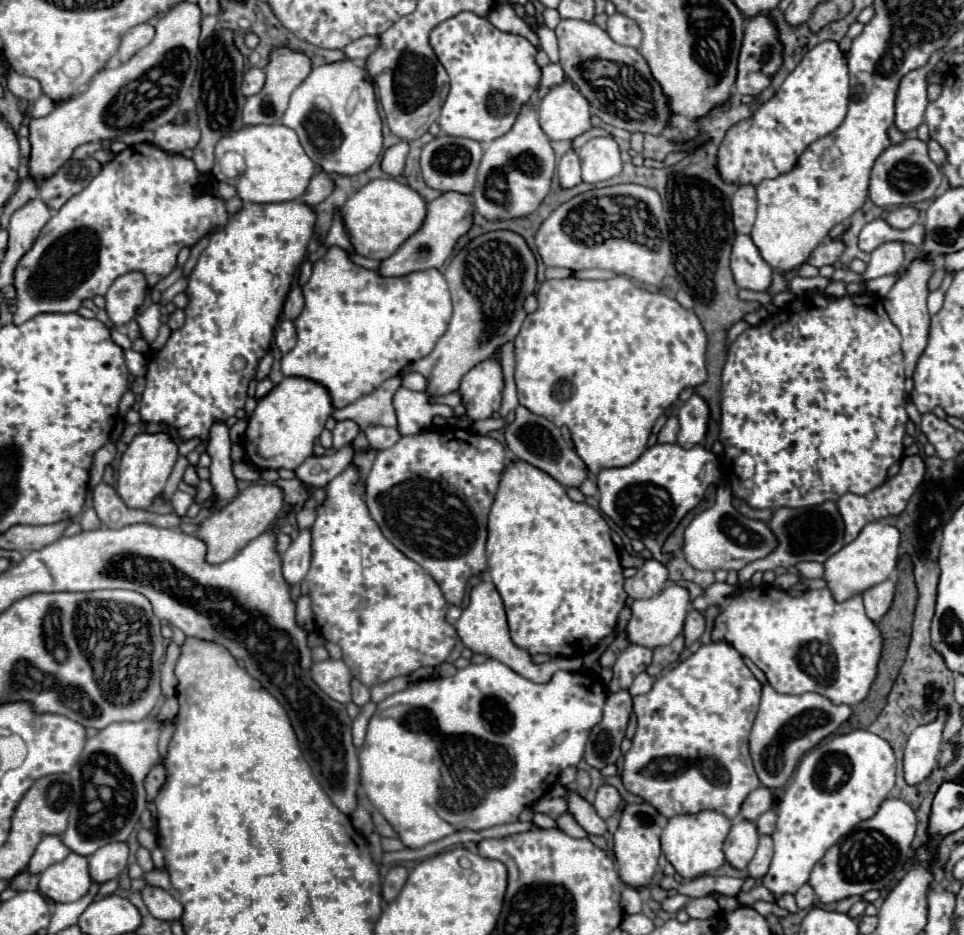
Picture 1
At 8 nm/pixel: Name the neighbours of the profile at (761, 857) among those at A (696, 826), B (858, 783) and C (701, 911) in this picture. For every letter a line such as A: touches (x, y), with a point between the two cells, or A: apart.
A: apart
B: touches (771, 859)
C: apart

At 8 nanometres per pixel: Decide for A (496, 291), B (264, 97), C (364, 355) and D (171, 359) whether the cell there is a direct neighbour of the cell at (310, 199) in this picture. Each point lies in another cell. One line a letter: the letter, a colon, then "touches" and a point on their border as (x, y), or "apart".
A: apart
B: apart
C: apart
D: touches (305, 204)

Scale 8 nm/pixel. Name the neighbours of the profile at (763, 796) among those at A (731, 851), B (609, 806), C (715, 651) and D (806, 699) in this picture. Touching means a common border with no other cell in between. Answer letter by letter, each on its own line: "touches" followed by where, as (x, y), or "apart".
A: touches (746, 818)
B: apart
C: touches (745, 798)
D: touches (768, 787)

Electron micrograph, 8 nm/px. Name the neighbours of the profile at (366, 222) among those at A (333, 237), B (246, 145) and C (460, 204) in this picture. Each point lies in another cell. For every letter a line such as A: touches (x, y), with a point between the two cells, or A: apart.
A: touches (345, 231)
B: apart
C: touches (407, 237)

